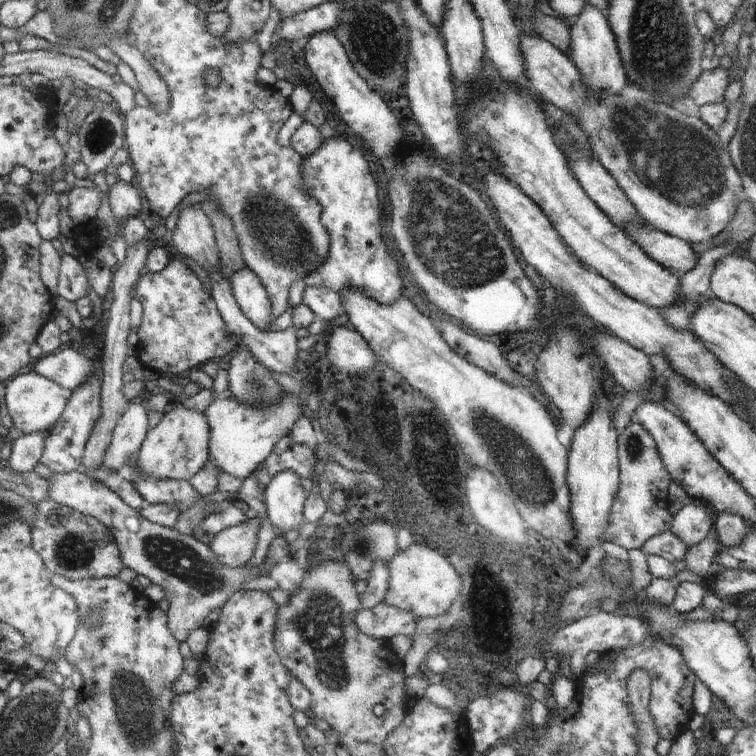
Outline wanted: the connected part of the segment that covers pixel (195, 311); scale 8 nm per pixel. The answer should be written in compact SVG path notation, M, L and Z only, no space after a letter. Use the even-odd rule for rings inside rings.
M180 257L171 261L160 272L146 272L138 279L134 296L143 306L143 317L138 329L138 356L143 368L158 372L161 376L182 374L186 370L201 367L212 360L227 360L239 346L239 341L220 316L213 296L208 293L200 278Z

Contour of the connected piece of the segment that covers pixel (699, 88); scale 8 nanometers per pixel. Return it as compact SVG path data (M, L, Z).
M718 67L713 71L704 71L690 87L687 96L690 96L698 106L724 102L724 92L735 77L736 69L728 72L723 67Z

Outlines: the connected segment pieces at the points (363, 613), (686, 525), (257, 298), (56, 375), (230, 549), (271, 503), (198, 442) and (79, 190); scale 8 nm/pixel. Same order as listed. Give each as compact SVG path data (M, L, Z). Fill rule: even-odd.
M380 603L371 609L360 609L356 615L356 626L375 639L389 640L396 635L412 639L418 618L413 612Z
M694 500L694 505L684 506L673 516L670 532L689 549L705 541L714 530L715 515L710 506Z
M248 267L229 272L232 294L242 312L259 329L271 330L271 302L258 275Z
M71 346L61 352L42 355L28 370L53 380L67 393L79 387L90 375L97 373L93 360L73 350Z
M257 517L248 523L225 528L215 534L209 547L225 567L242 567L252 557L257 545L257 534L261 520Z
M284 469L274 475L263 493L272 526L282 528L282 537L292 541L306 522L303 506L307 494L302 489L301 478L293 470Z
M180 402L164 414L159 424L148 430L134 459L140 475L157 479L184 479L189 481L209 461L210 433L203 413L185 408Z
M72 187L68 194L69 206L67 208L70 218L78 224L94 222L99 215L101 200L100 194L93 188Z

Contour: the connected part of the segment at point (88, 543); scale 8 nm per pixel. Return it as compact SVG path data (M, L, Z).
M52 499L37 504L37 517L31 528L31 545L48 572L68 580L116 577L125 567L112 533L101 522Z

